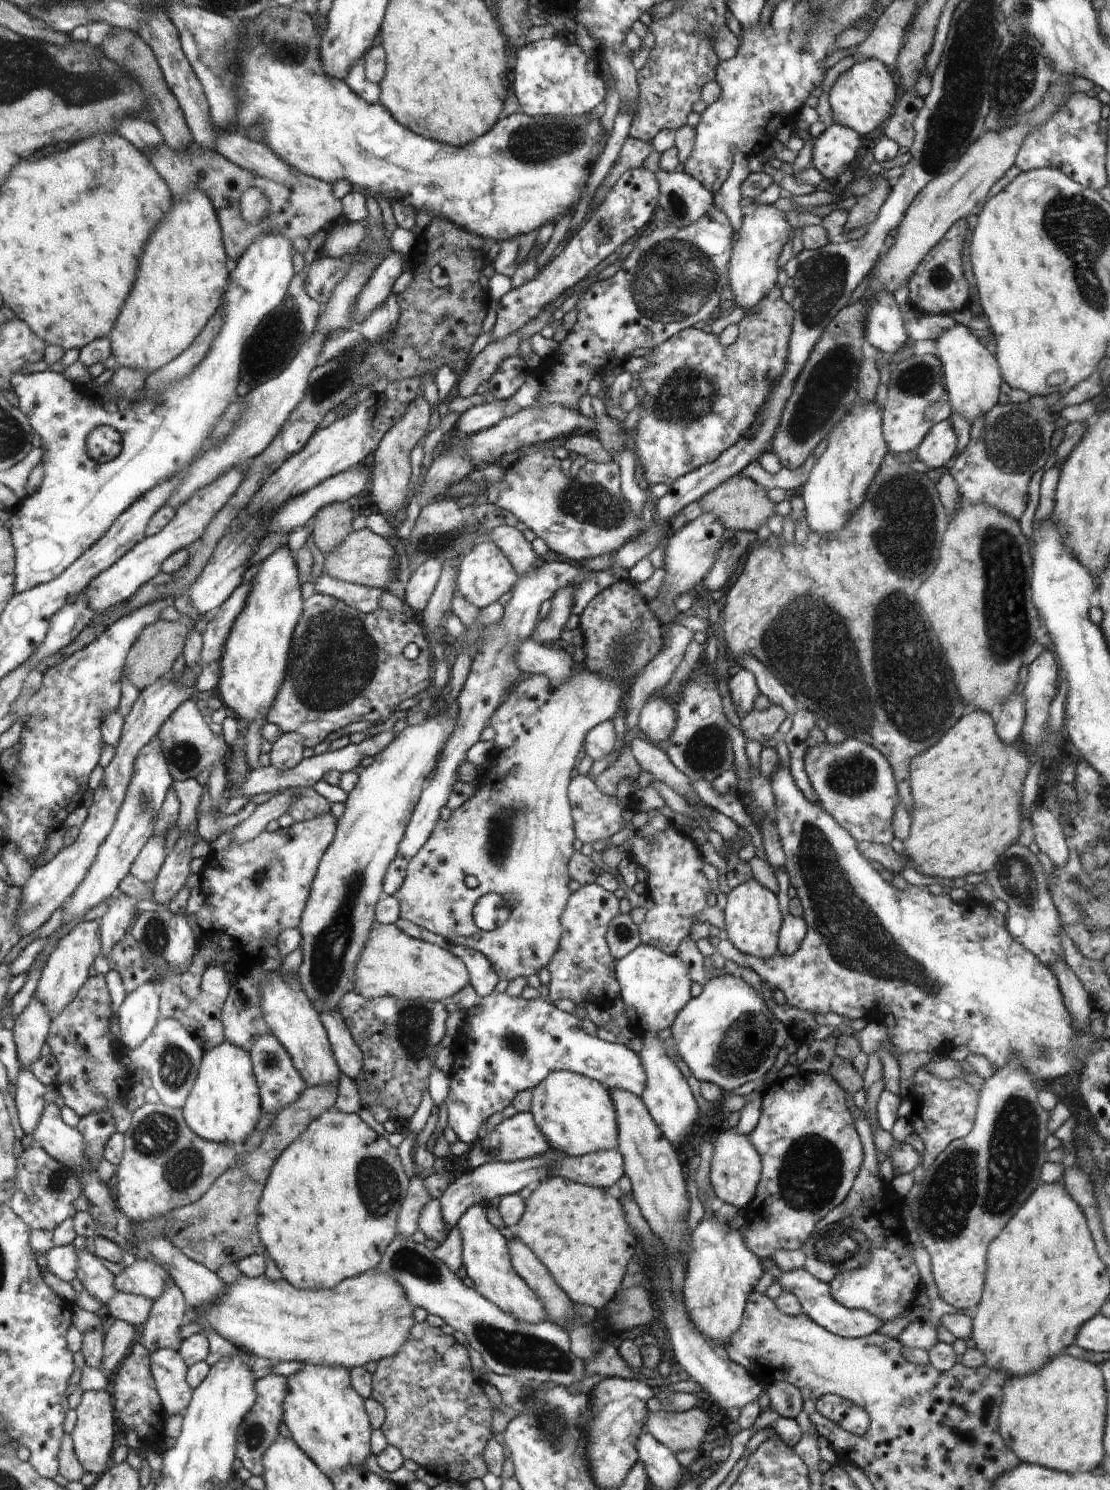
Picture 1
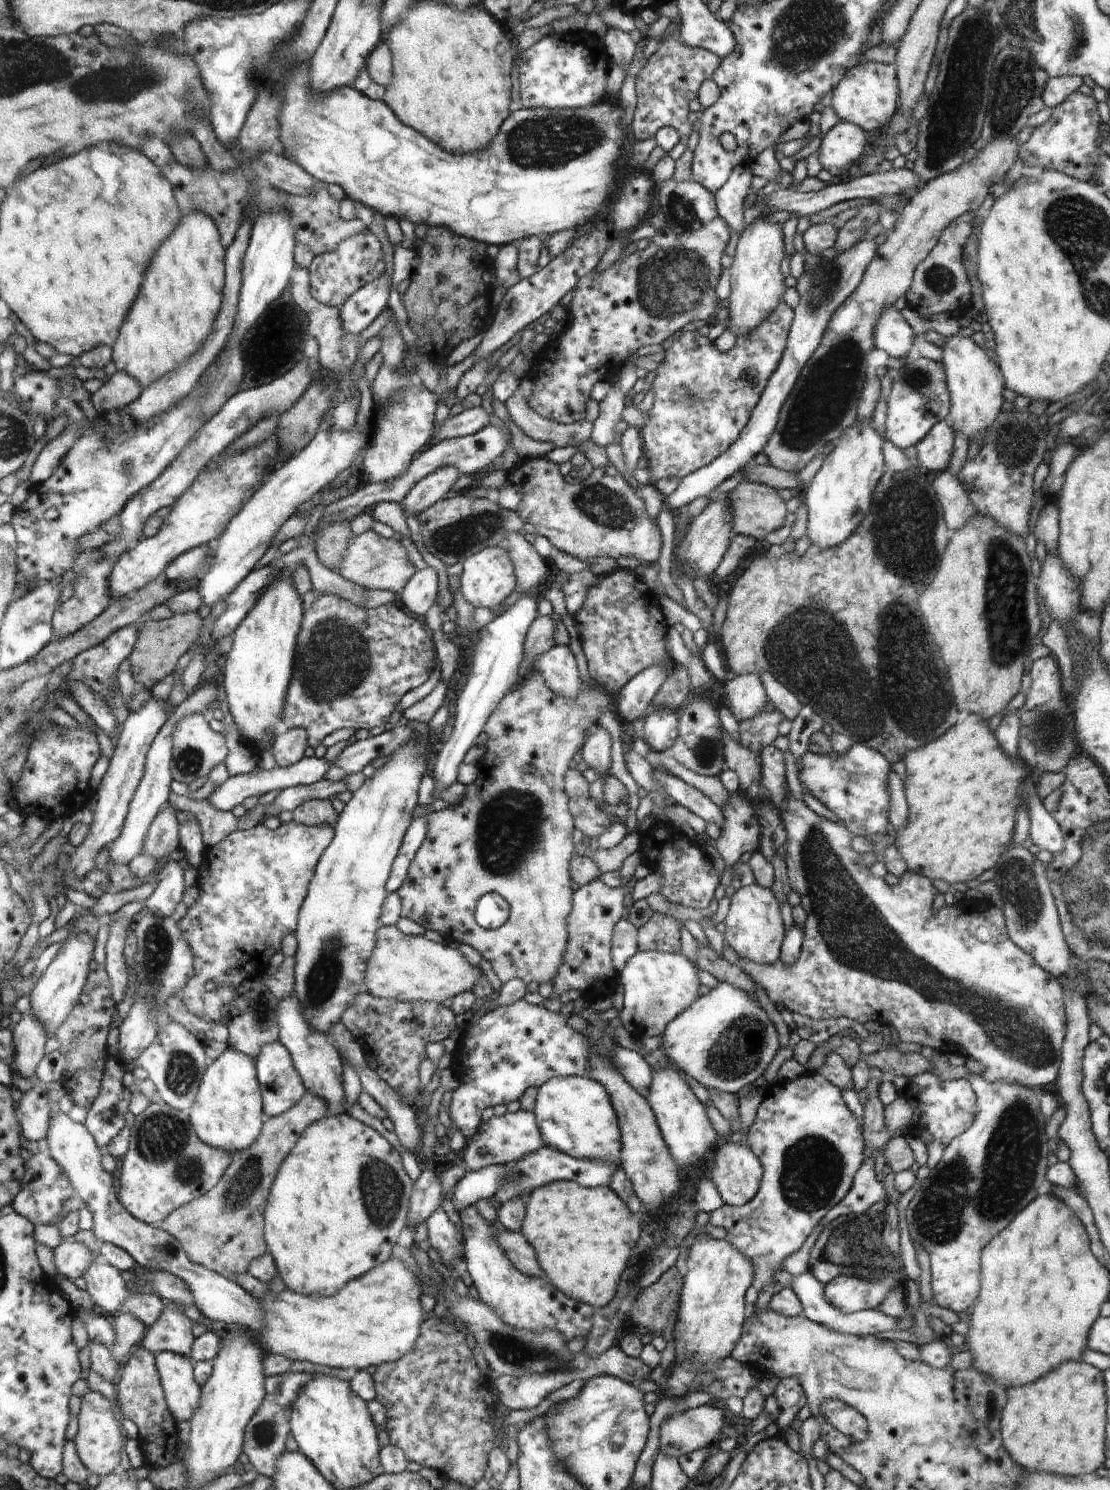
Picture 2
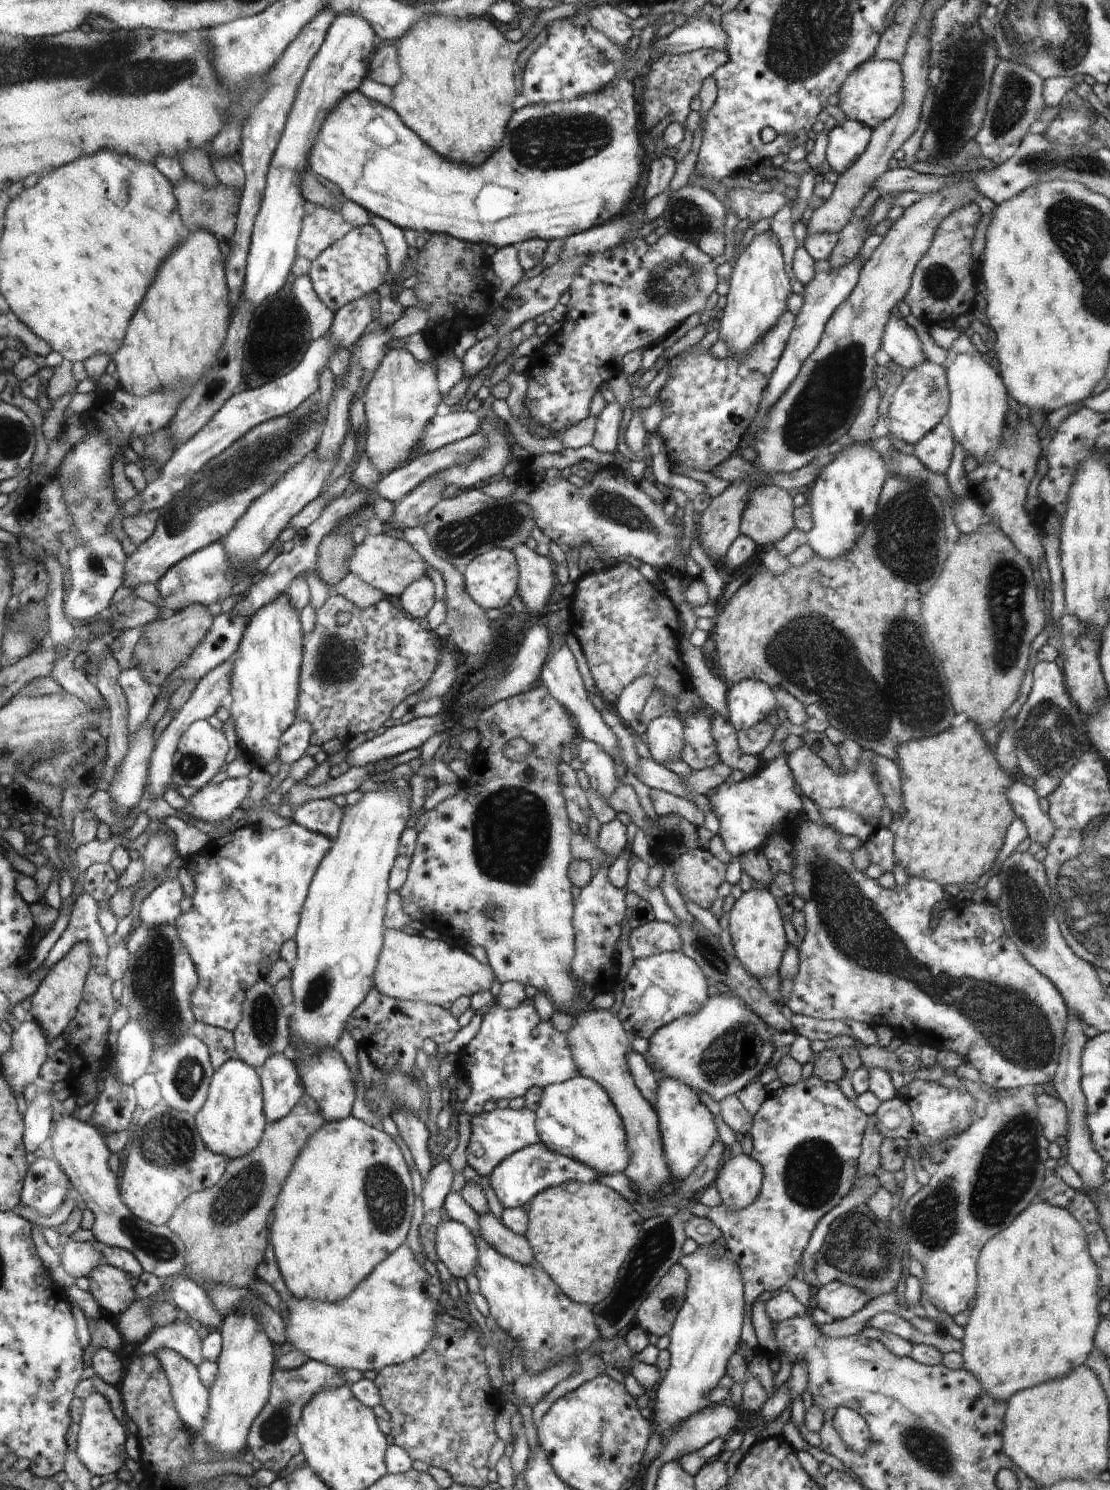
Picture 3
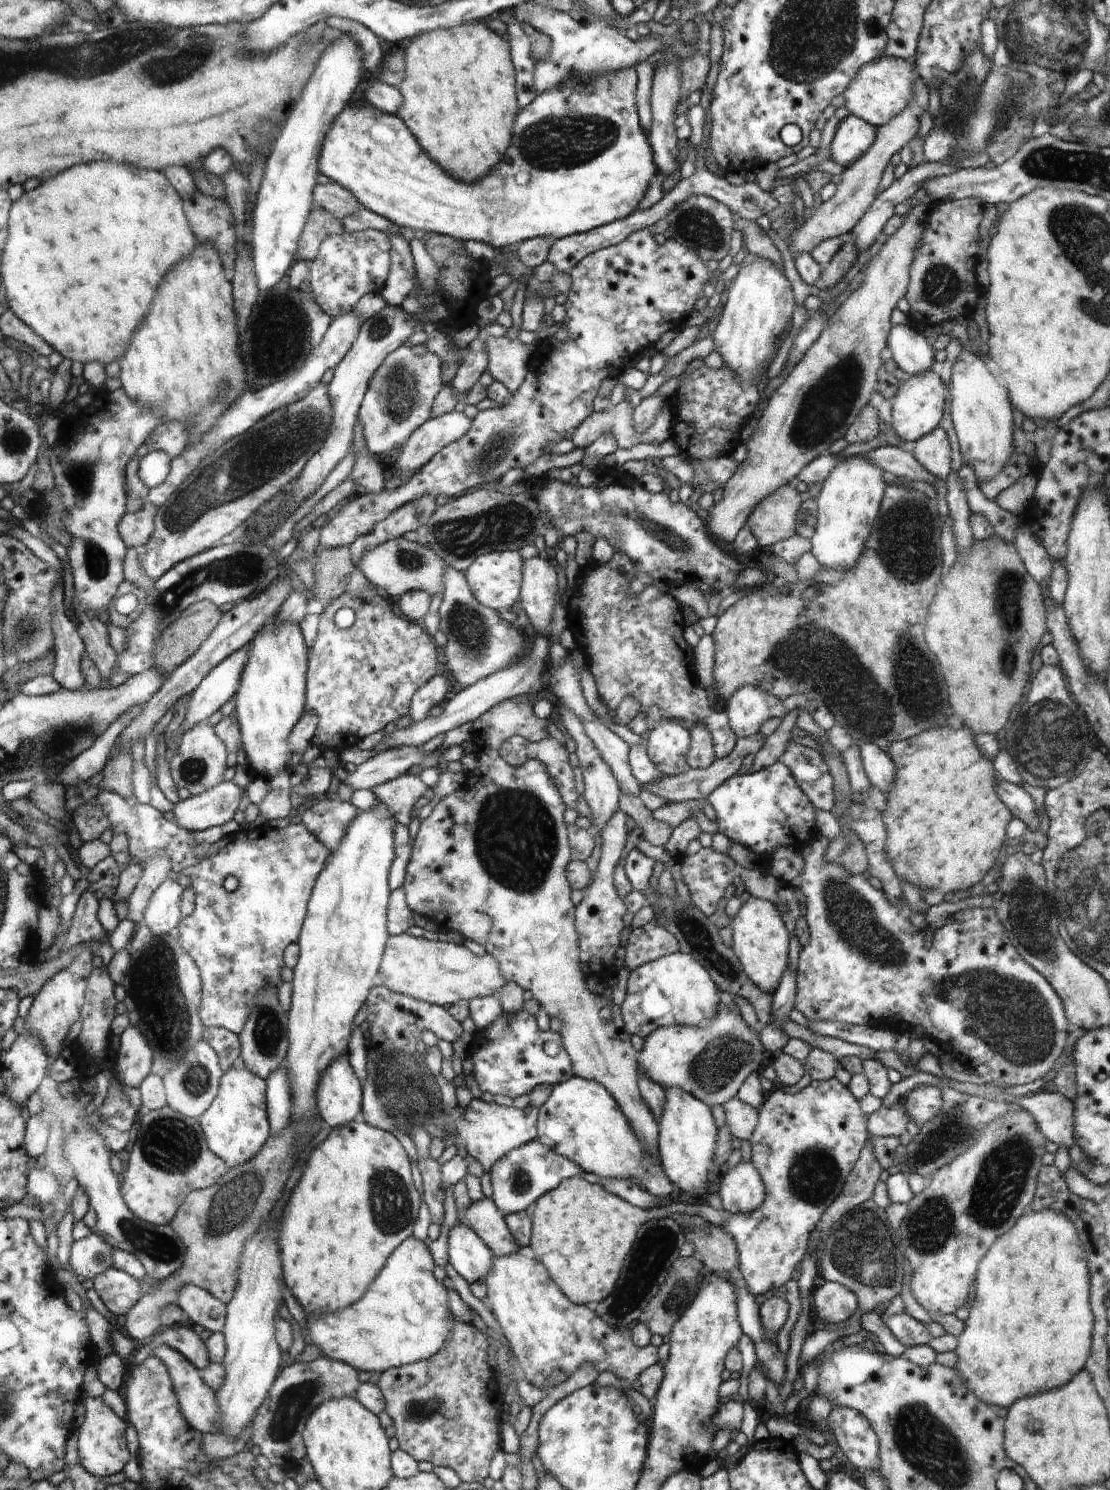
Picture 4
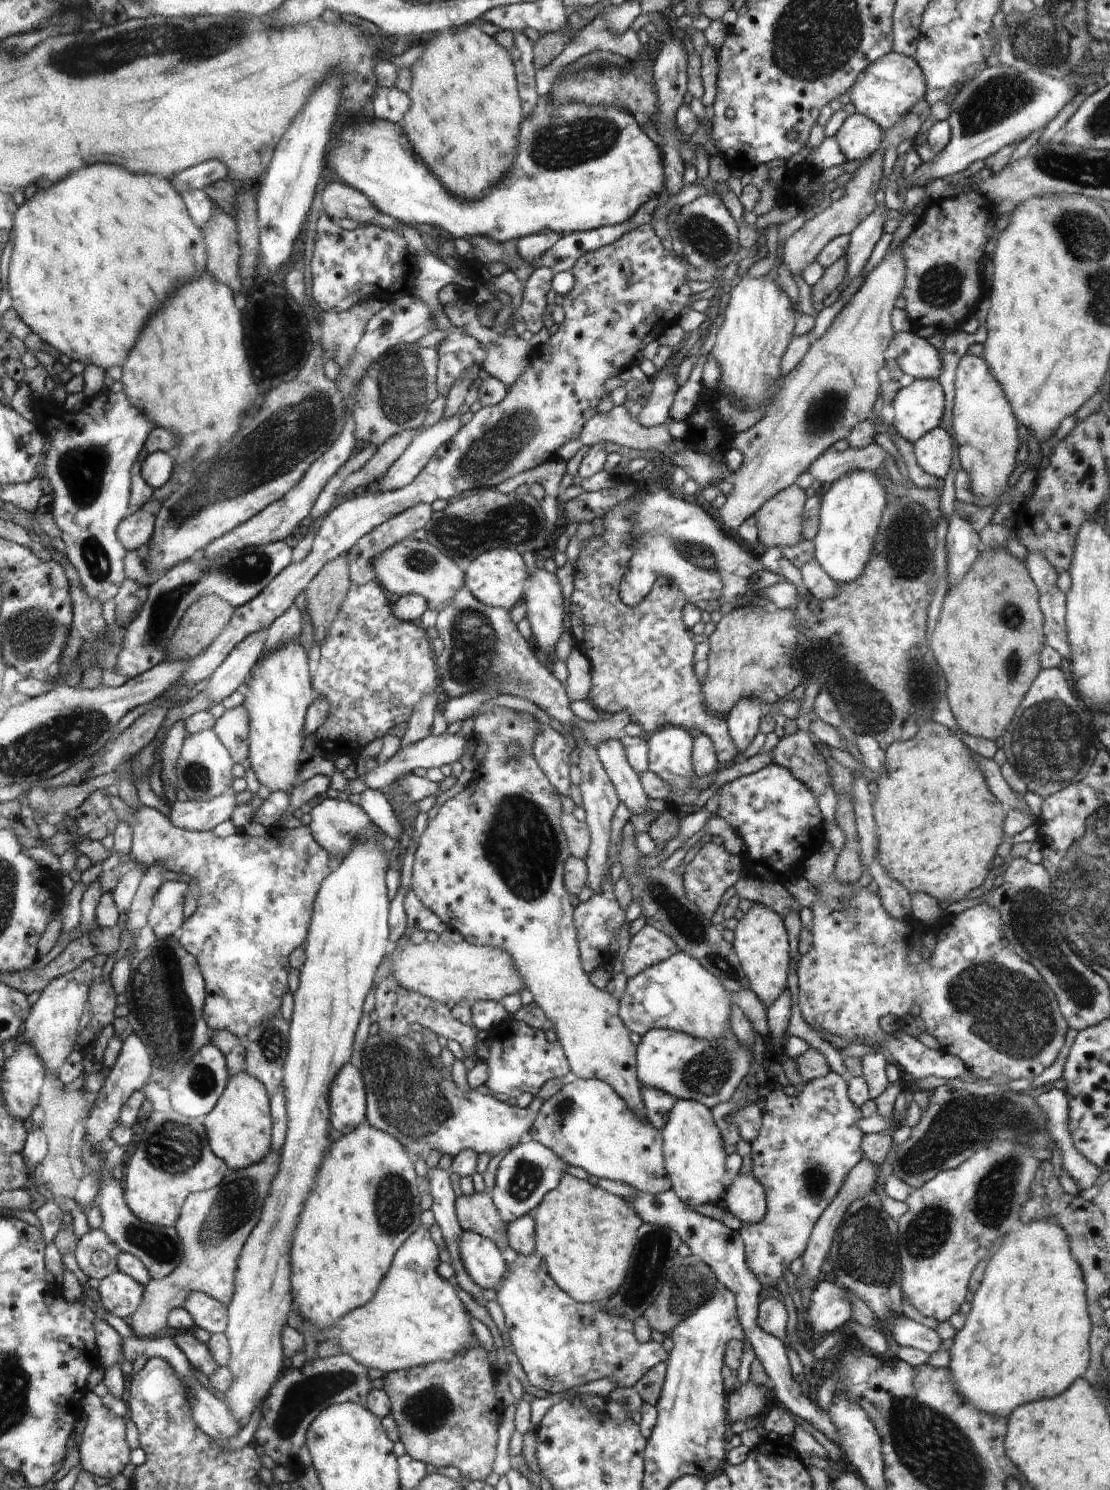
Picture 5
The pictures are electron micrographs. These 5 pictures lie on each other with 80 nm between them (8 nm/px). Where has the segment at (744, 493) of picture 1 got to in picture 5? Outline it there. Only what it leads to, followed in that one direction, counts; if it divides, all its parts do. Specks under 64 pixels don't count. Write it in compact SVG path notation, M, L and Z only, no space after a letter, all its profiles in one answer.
M794 484L774 495L756 512L759 541L767 547L793 547L802 542L802 508L808 497Z

